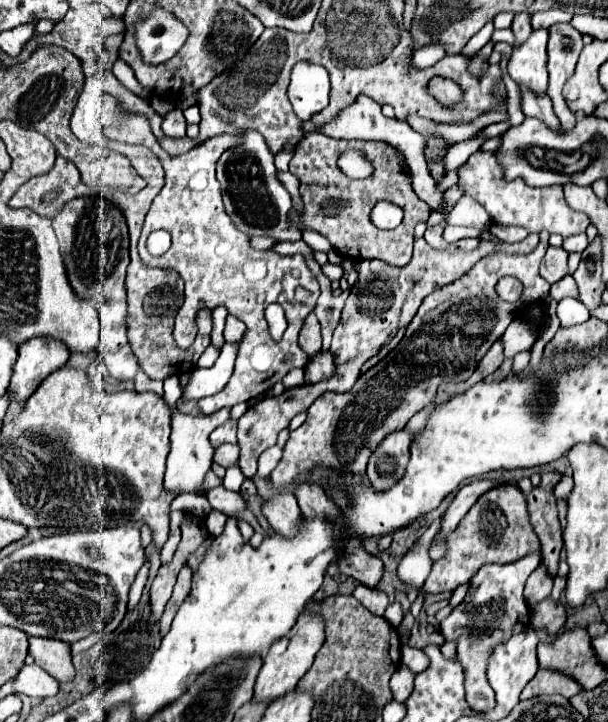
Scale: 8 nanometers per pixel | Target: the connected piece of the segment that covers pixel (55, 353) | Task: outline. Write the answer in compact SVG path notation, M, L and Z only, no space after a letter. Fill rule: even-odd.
M35 337L19 345L19 357L9 385L11 401L27 401L47 375L67 363L69 355L69 349L57 339Z

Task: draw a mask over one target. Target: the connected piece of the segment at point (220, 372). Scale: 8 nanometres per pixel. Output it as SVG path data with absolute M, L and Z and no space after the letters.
M225 343L221 349L219 359L215 361L213 367L209 369L193 369L189 387L185 391L185 399L203 399L203 397L211 397L215 393L219 393L233 371L233 363L235 363L235 355L237 355L237 345L235 343Z

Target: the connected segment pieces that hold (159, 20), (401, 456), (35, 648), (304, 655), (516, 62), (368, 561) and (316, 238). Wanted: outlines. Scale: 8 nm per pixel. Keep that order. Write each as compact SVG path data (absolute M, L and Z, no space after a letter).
M159 9L135 21L135 39L139 55L147 65L159 65L175 57L179 47L187 41L187 27L175 15Z
M399 429L387 435L373 451L367 463L367 477L375 489L387 489L403 477L409 463L409 443L411 435L405 429Z
M29 637L29 655L59 683L71 681L75 677L75 667L71 663L71 651L67 643L61 643L57 639Z
M303 611L299 615L295 627L283 639L279 639L279 643L273 643L271 651L263 657L263 667L261 667L261 671L257 675L253 701L269 703L269 701L275 701L277 697L289 693L293 687L297 687L299 679L313 665L313 659L315 659L317 651L321 649L323 641L325 641L325 621L321 619L319 613Z
M547 29L531 33L527 43L517 47L509 61L509 75L513 81L527 85L535 93L547 91Z
M355 539L347 543L349 553L339 561L339 567L345 575L357 579L365 587L375 587L383 575L383 563L379 557L369 555Z
M299 227L299 229L301 229L301 233L303 233L303 241L305 241L311 249L323 251L323 253L331 251L331 245L329 245L329 241L327 241L323 235L319 235L317 231L313 231L311 227Z

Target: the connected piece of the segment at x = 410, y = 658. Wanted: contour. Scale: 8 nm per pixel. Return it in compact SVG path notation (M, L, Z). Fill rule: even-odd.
M405 645L403 651L401 651L401 663L405 663L413 673L421 673L421 671L427 669L429 659L427 659L427 655L425 655L423 651L413 649L413 647L409 647L409 645Z

